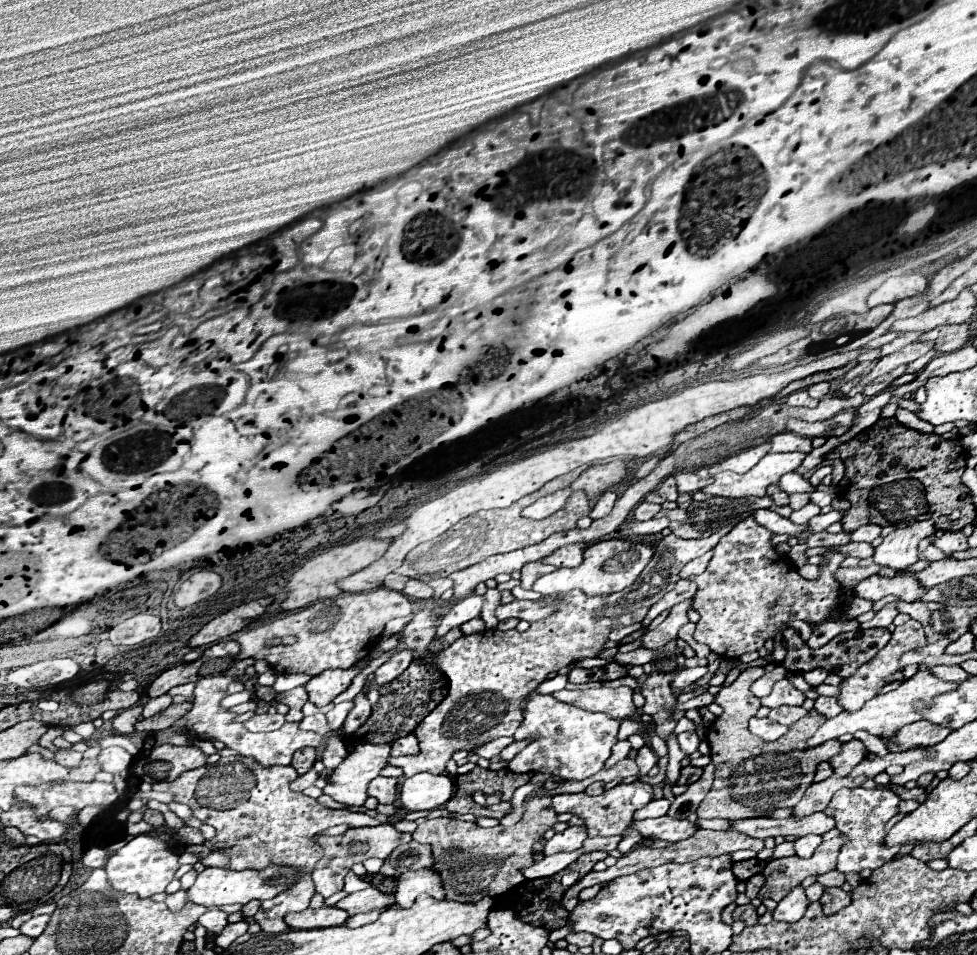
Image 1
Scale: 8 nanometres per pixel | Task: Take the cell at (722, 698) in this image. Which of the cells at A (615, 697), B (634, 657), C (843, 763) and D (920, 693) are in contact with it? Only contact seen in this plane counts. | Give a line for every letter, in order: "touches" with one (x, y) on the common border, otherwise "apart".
A: apart
B: apart
C: touches (836, 754)
D: touches (820, 743)

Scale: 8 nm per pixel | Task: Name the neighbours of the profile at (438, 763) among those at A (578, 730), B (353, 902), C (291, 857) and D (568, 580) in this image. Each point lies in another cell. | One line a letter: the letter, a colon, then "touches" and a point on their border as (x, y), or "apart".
A: touches (519, 724)
B: apart
C: apart
D: touches (583, 593)

